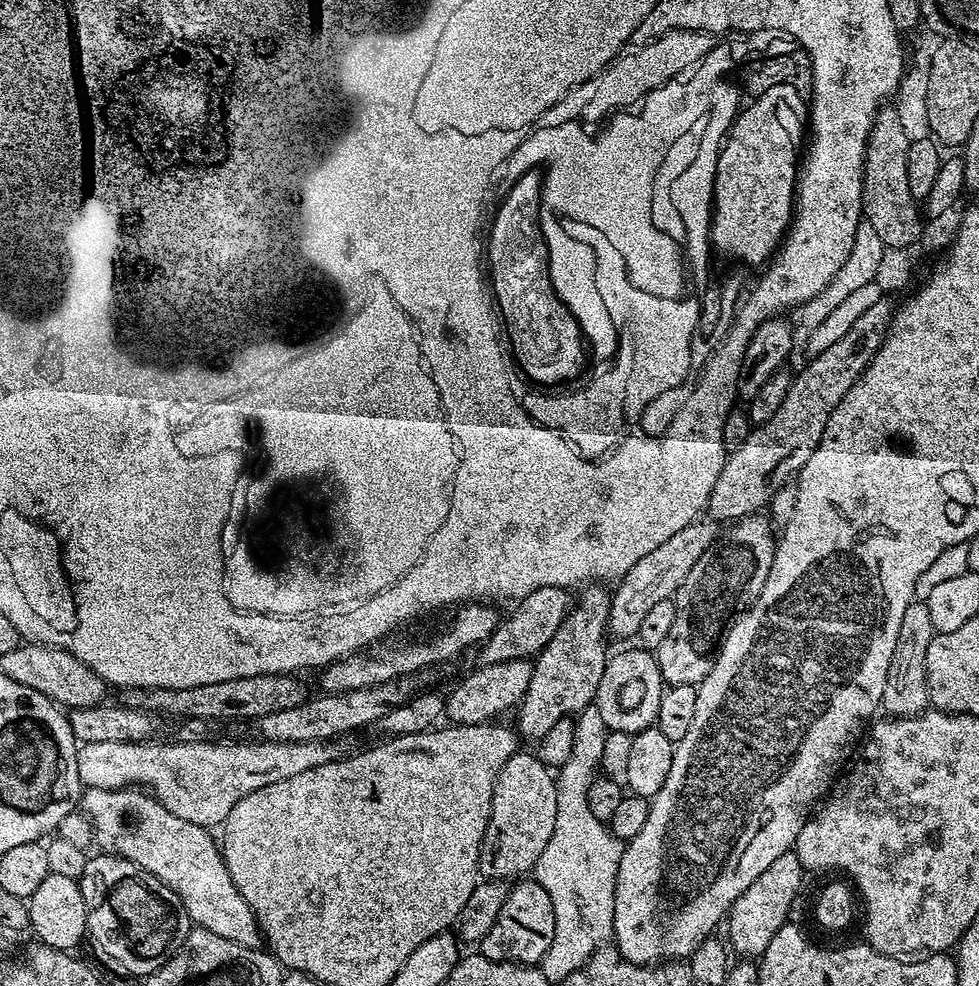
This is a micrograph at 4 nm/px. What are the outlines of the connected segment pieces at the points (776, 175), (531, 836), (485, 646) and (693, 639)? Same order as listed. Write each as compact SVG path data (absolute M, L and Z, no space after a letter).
M793 88L765 89L758 94L758 98L747 101L735 113L716 157L716 177L712 187L714 207L710 217L710 244L715 251L717 248L744 264L763 265L779 249L792 223L798 157L805 136L806 100L801 92Z
M517 750L496 776L492 817L480 847L480 875L494 880L531 873L554 833L556 776L536 754Z
M542 586L530 594L519 597L516 609L509 616L501 619L496 629L488 635L488 639L479 645L480 664L493 664L508 659L523 659L535 655L554 638L555 632L563 624L570 609L570 596L563 588Z
M751 514L741 516L719 533L694 563L674 596L676 617L670 634L662 638L654 655L665 685L700 685L710 674L712 662L733 620L747 609L762 590L774 562L777 537L772 536L773 521Z

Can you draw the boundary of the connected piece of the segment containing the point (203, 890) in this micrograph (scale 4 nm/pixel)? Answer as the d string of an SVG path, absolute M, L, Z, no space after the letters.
M131 786L120 789L88 788L82 796L82 811L92 823L94 844L101 853L110 856L121 856L154 874L182 902L189 921L195 927L205 928L214 934L222 934L222 938L230 938L247 948L260 948L262 929L256 922L252 907L242 898L242 894L232 885L228 867L224 865L221 849L212 841L213 834L207 827L188 822L185 818L172 814L162 806L155 796L139 787Z

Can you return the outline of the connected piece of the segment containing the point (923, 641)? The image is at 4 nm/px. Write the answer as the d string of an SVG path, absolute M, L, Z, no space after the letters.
M916 598L910 606L906 606L906 614L902 614L902 627L898 630L898 642L894 646L894 658L890 658L890 670L886 674L886 690L880 699L883 711L889 717L912 716L929 707L928 683L926 682L926 646L930 646L934 633L930 622L930 610L923 599Z

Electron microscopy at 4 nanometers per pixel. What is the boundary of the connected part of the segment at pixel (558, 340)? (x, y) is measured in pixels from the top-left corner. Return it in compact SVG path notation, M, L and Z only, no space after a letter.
M496 276L496 292L500 292L500 304L504 304L504 316L508 316L508 332L512 332L512 337L506 341L507 347L510 348L515 346L516 353L511 355L511 359L514 364L517 364L526 375L532 380L537 380L537 385L540 386L556 386L561 382L565 382L570 374L578 374L582 370L582 365L580 364L584 360L584 352L586 356L586 348L582 343L582 333L579 324L576 323L575 317L563 306L563 304L556 298L555 295L550 291L549 285L545 283L541 277L537 277L532 280L532 276L512 276L512 280L504 280L504 276Z

